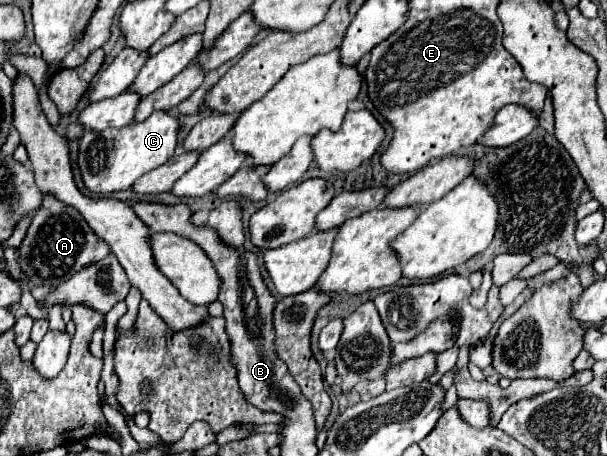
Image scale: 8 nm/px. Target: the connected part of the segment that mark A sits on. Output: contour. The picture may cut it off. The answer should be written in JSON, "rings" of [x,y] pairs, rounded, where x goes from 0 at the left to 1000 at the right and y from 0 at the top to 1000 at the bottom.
{"rings":[[[74,434],[71,456],[54,478],[54,491],[35,535],[31,583],[51,627],[94,627],[114,614],[133,588],[173,566],[180,553],[180,539],[157,518],[124,456],[91,434]]]}

